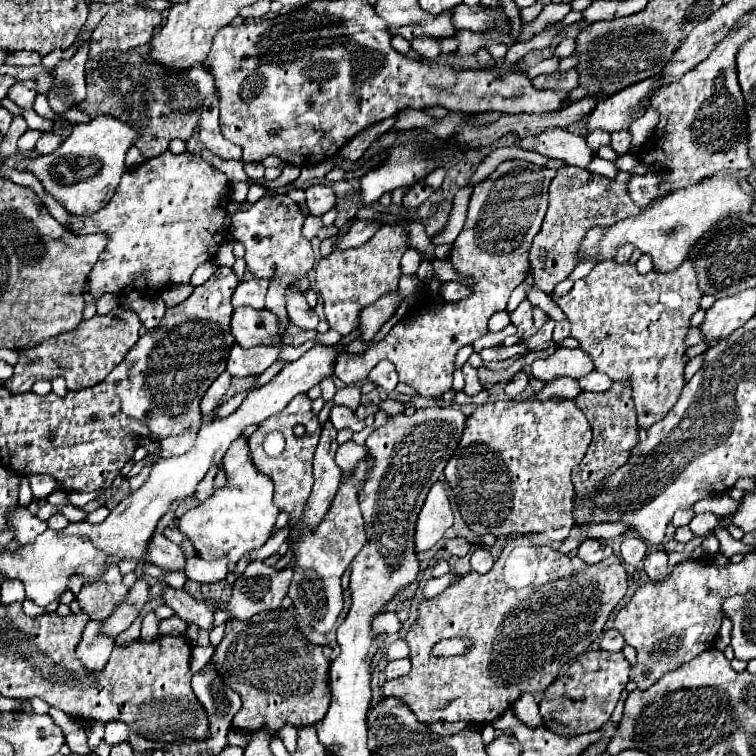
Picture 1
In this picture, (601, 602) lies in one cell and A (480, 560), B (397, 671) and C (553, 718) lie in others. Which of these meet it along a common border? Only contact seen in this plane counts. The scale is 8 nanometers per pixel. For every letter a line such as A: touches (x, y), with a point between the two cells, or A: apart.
A: touches (487, 571)
B: touches (403, 675)
C: touches (563, 668)

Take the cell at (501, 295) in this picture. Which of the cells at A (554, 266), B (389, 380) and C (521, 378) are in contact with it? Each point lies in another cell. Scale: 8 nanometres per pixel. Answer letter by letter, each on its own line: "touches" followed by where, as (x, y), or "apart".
A: touches (542, 220)
B: touches (381, 361)
C: apart

